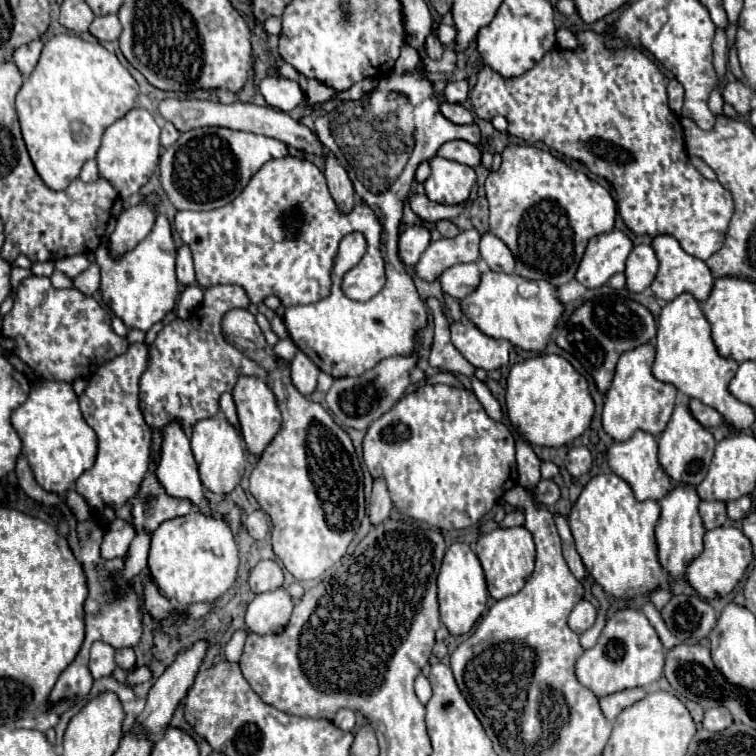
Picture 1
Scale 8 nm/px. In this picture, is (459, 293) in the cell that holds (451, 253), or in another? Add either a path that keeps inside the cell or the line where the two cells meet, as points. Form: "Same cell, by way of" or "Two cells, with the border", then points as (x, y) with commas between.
Two cells, with the border (439, 280), (440, 275), (446, 269), (452, 267), (452, 265), (478, 263)

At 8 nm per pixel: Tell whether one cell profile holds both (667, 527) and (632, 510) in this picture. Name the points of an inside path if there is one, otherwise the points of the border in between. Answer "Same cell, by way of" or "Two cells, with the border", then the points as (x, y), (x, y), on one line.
Two cells, with the border (659, 501), (661, 513), (655, 526), (655, 538), (658, 546), (658, 559), (662, 567), (669, 573), (668, 578)

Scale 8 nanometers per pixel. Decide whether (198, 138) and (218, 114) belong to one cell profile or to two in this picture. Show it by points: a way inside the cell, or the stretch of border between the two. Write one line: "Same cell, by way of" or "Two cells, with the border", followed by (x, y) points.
Two cells, with the border (181, 134), (187, 133), (192, 129), (221, 127), (232, 129), (232, 131), (247, 131), (278, 139), (278, 141), (283, 141), (290, 149)

